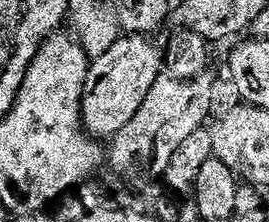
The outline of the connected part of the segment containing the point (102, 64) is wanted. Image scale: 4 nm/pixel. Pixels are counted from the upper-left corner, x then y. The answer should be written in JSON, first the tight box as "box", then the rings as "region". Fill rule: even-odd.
{"box":[80,34,166,139],"region":[[[125,34],[102,57],[92,59],[88,65],[88,76],[82,93],[80,116],[84,119],[85,128],[93,136],[104,139],[117,135],[126,125],[130,125],[134,113],[142,109],[142,101],[146,101],[146,93],[154,89],[154,81],[166,67],[166,55],[152,44],[147,35]]]}

